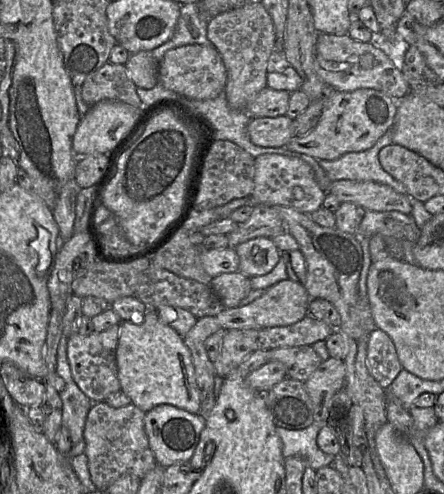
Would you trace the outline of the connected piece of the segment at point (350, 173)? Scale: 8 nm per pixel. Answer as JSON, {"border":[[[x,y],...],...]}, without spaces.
{"border":[[[393,126],[368,150],[346,153],[335,160],[317,160],[332,181],[369,181],[387,185],[397,193],[408,195],[406,188],[387,172],[379,162],[379,152],[392,144]]]}

